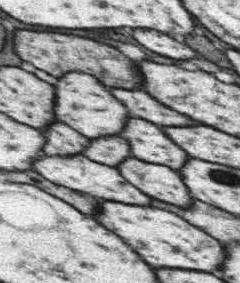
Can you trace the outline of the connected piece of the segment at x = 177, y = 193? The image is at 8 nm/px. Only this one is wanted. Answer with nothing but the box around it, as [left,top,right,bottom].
[118,157,193,207]

